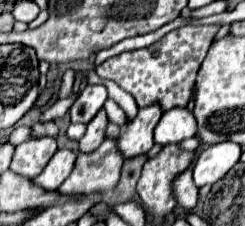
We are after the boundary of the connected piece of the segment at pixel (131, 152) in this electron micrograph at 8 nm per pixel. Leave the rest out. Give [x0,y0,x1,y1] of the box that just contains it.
[120,103,162,157]

